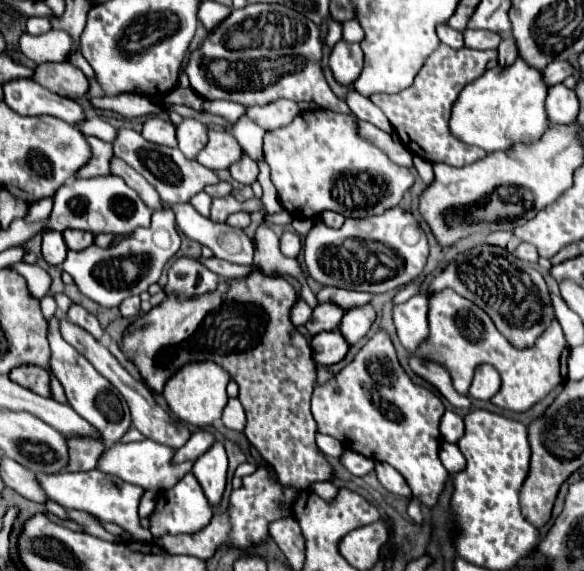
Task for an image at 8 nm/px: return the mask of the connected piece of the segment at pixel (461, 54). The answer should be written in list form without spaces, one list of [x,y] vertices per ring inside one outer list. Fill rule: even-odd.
[[[440,43],[438,49],[424,61],[412,87],[408,87],[404,93],[396,93],[396,95],[376,93],[370,99],[374,105],[378,105],[384,111],[384,115],[392,123],[394,131],[398,133],[398,139],[402,141],[402,145],[406,145],[406,149],[410,153],[420,155],[428,161],[442,161],[452,167],[470,165],[470,163],[486,157],[488,153],[478,147],[470,147],[470,145],[458,141],[456,137],[452,137],[452,133],[448,129],[448,119],[450,119],[452,105],[458,99],[464,85],[478,79],[480,73],[486,71],[486,63],[490,59],[494,59],[496,55],[498,53],[494,49],[492,51],[474,51],[474,49],[466,49],[466,47],[450,49],[448,45]],[[408,139],[412,143],[416,143],[418,147],[408,147]]]

